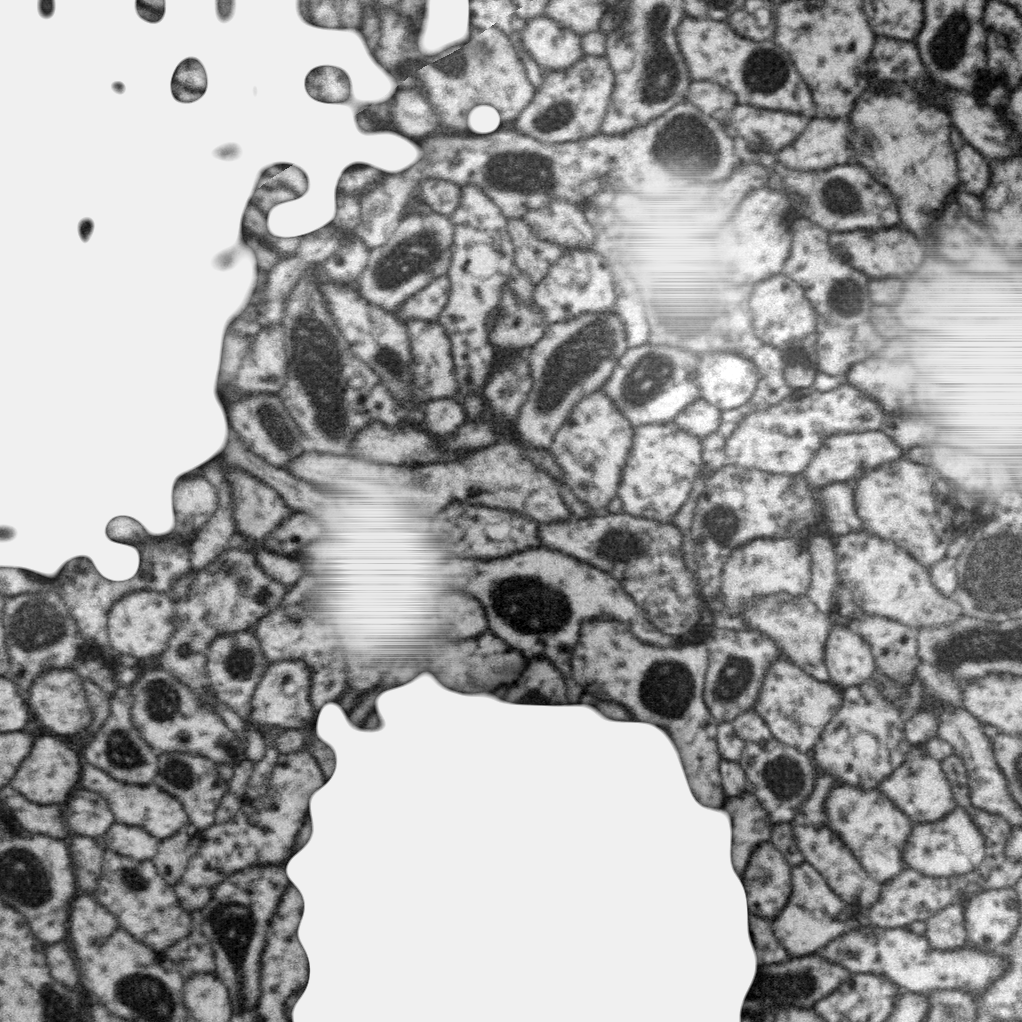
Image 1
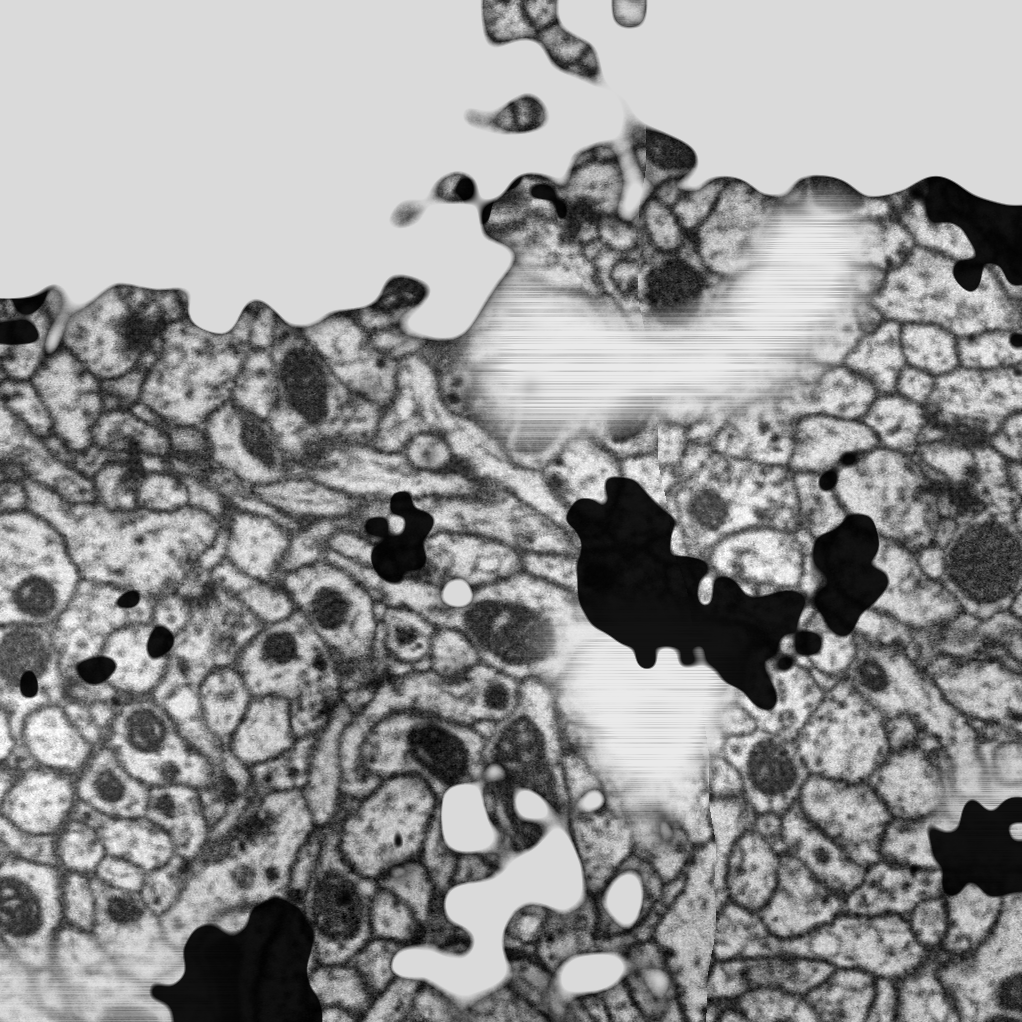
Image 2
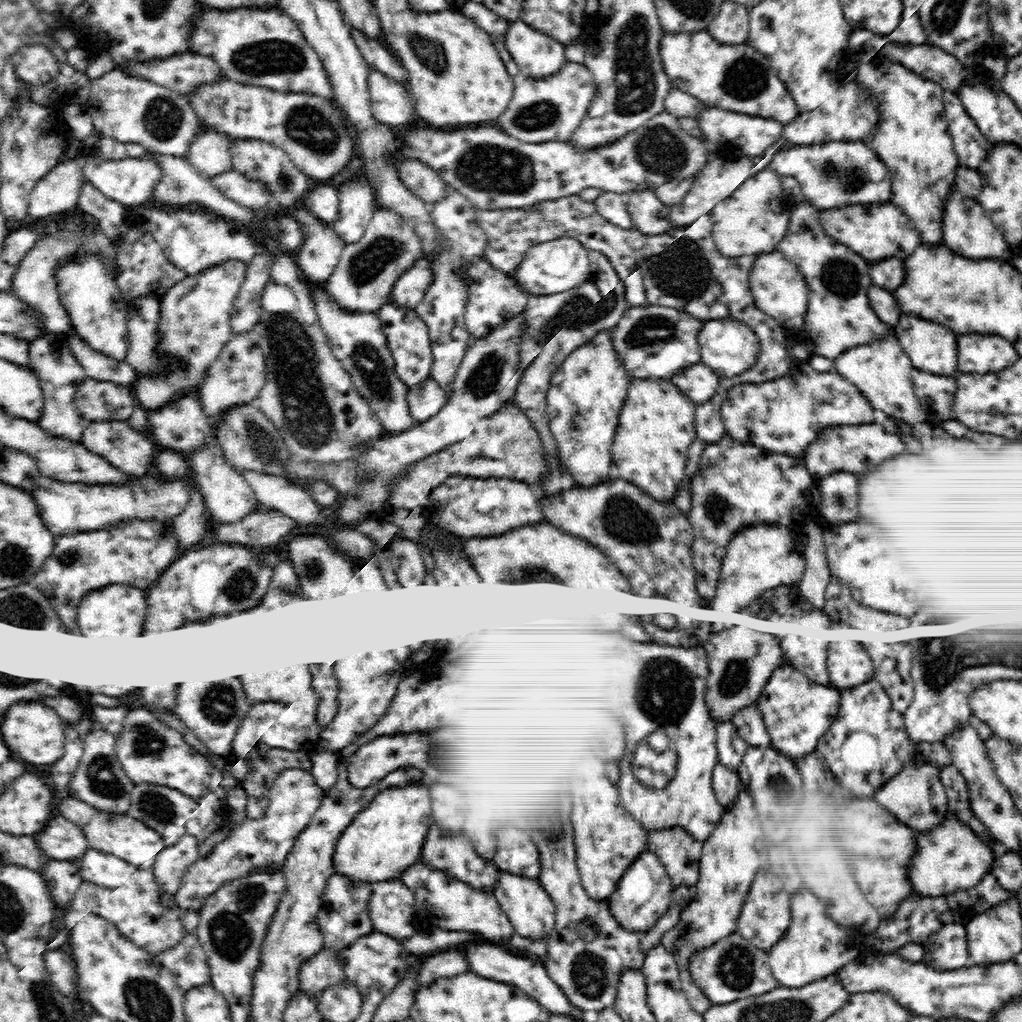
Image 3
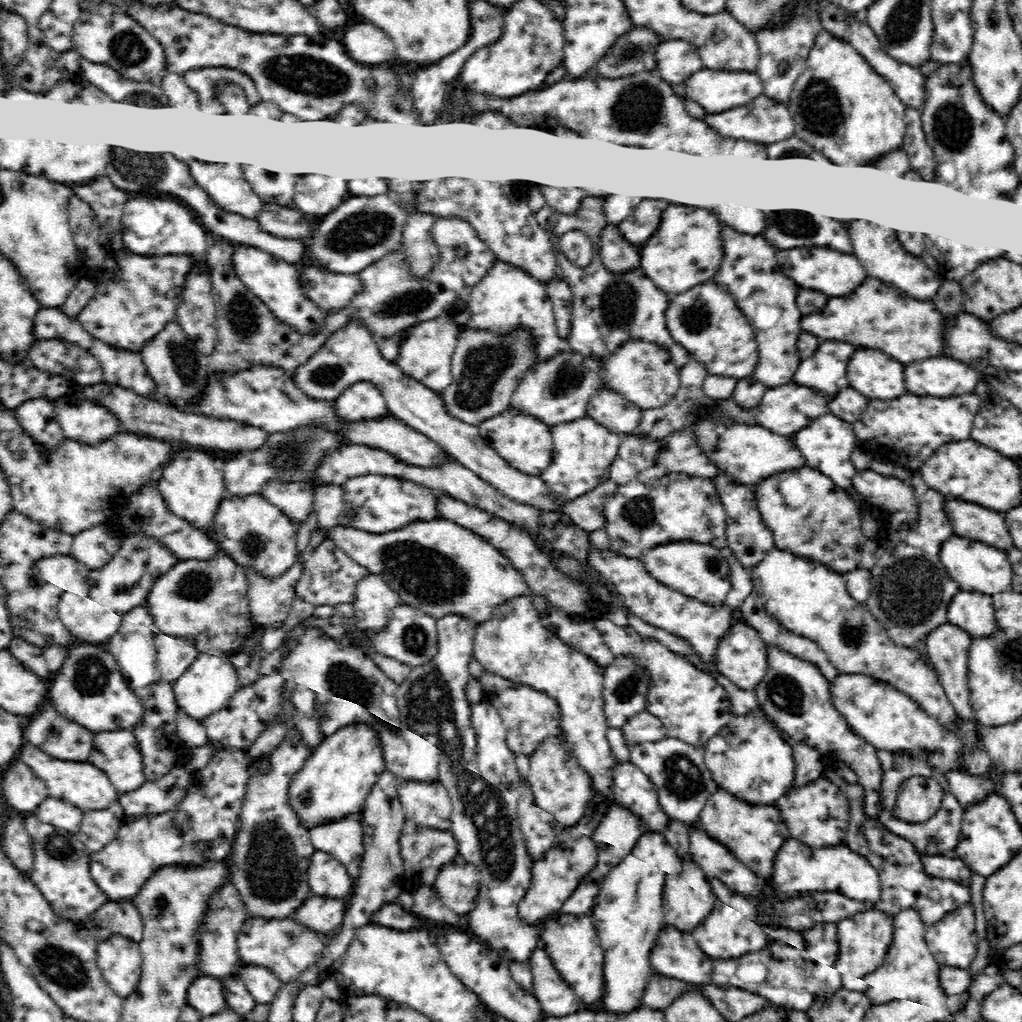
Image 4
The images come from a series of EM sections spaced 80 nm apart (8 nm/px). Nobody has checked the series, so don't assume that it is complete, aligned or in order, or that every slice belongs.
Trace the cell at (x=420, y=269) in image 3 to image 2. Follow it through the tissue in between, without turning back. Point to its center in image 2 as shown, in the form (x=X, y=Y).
(x=397, y=342)

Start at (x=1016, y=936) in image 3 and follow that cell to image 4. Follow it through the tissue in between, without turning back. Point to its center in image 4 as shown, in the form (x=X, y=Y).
(x=863, y=941)

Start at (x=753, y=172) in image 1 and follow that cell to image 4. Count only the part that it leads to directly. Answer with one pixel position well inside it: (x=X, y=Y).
(x=645, y=220)

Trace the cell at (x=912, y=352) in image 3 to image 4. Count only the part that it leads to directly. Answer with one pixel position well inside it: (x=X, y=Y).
(x=873, y=374)

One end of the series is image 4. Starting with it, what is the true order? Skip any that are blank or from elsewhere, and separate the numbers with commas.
4, 2, 1, 3

